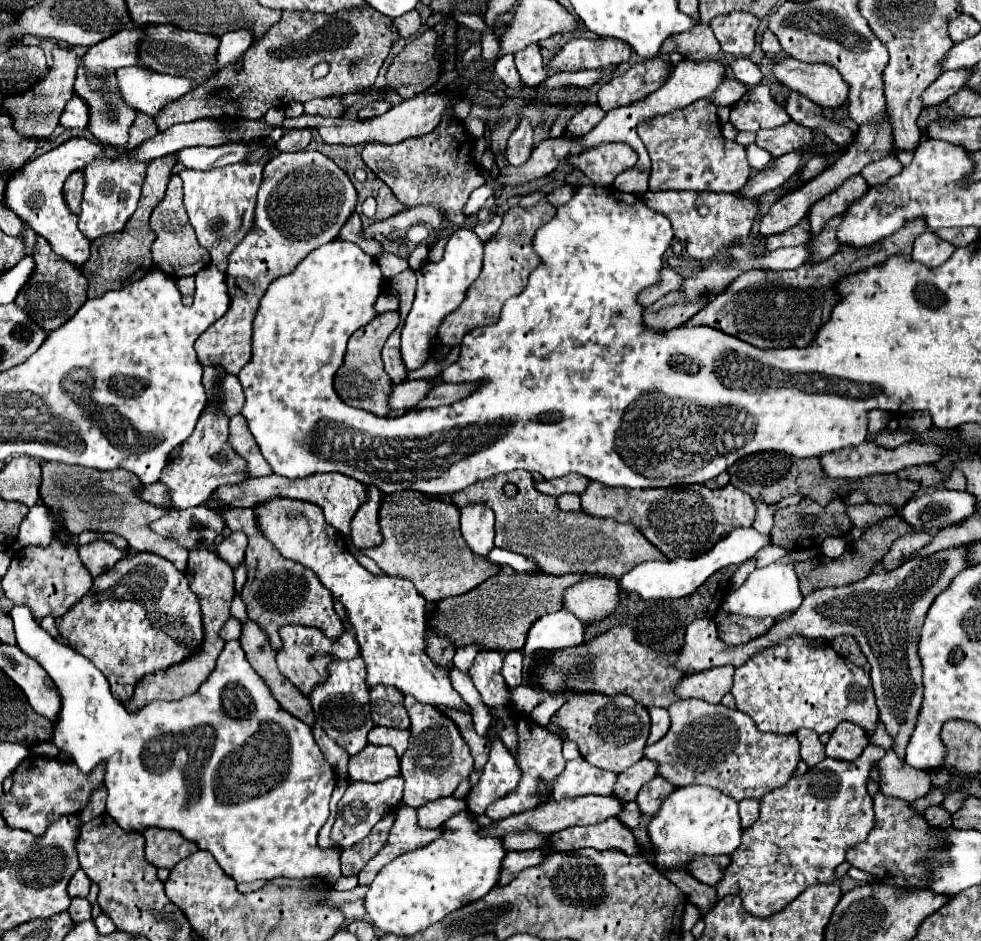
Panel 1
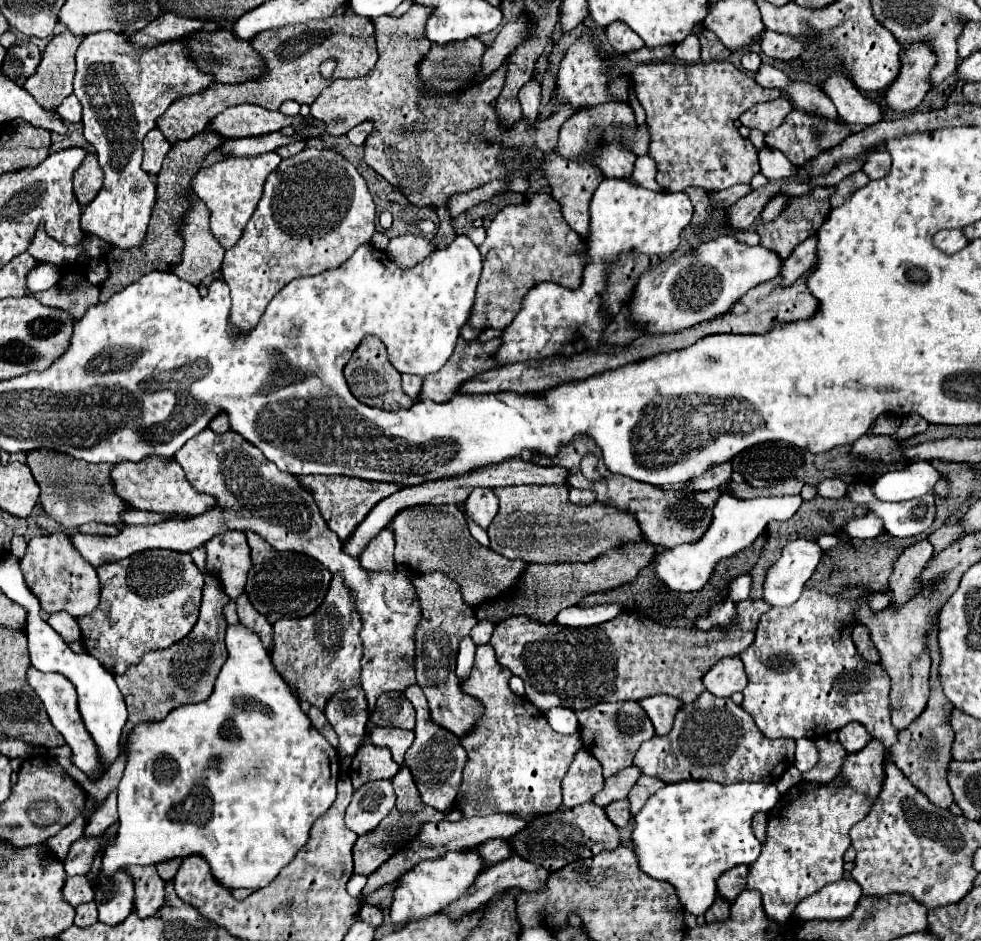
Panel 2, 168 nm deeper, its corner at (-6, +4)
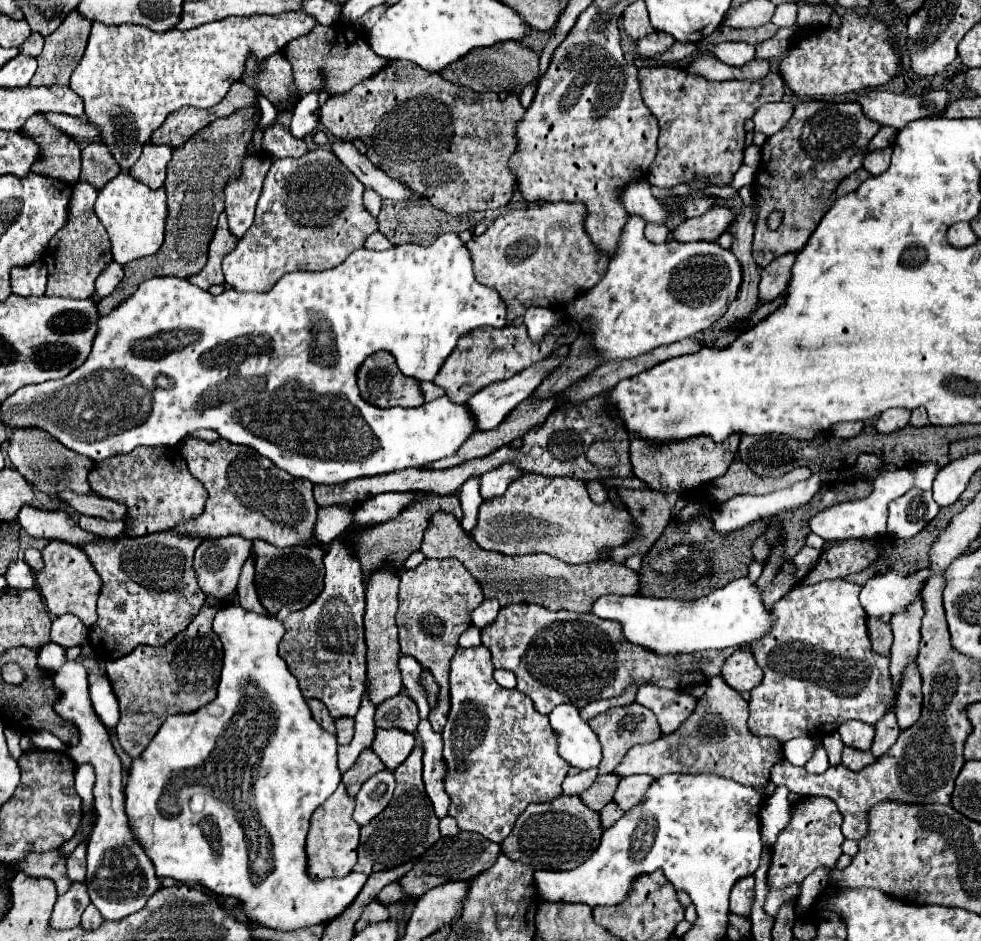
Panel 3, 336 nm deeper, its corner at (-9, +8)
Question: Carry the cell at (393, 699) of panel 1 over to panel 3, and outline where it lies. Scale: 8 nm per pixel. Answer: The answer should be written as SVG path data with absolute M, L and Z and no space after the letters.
M404 692L384 700L378 708L376 708L376 728L400 728L404 732L414 734L420 716L418 716L418 706L414 704L414 700L410 696L406 696Z

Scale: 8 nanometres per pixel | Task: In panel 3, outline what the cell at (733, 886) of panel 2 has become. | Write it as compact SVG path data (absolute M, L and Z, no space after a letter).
M742 878L738 884L732 888L730 894L730 912L750 918L752 912L752 902L754 902L754 878Z

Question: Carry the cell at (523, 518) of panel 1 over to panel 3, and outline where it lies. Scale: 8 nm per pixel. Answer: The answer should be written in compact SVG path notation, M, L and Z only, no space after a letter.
M524 474L522 478L514 480L508 490L492 500L484 500L478 508L478 520L468 536L484 550L508 554L508 556L522 556L522 554L536 554L546 552L554 558L560 558L568 564L582 564L598 560L604 550L612 550L616 546L628 544L636 536L636 528L632 526L632 516L624 508L616 508L610 500L604 504L594 504L588 496L586 484L576 478L544 478L536 474Z

